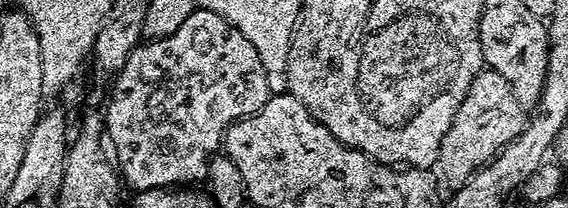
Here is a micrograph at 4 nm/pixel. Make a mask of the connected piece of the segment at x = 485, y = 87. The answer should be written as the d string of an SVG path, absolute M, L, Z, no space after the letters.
M485 68L474 83L470 83L470 91L466 99L462 99L462 107L458 107L458 115L454 115L450 131L446 131L442 139L438 169L444 172L452 187L465 185L524 130L525 124L526 110L518 99L514 99L510 83L506 83L506 79L492 69Z

